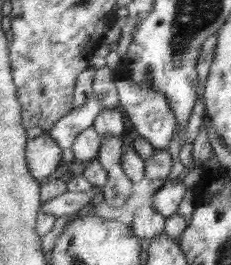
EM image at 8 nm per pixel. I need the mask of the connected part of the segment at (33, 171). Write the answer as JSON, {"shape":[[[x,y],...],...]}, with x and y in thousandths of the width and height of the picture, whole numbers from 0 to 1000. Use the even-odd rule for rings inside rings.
{"shape":[[[195,494],[121,525],[108,596],[130,660],[156,679],[195,679],[268,615],[251,540]]]}

